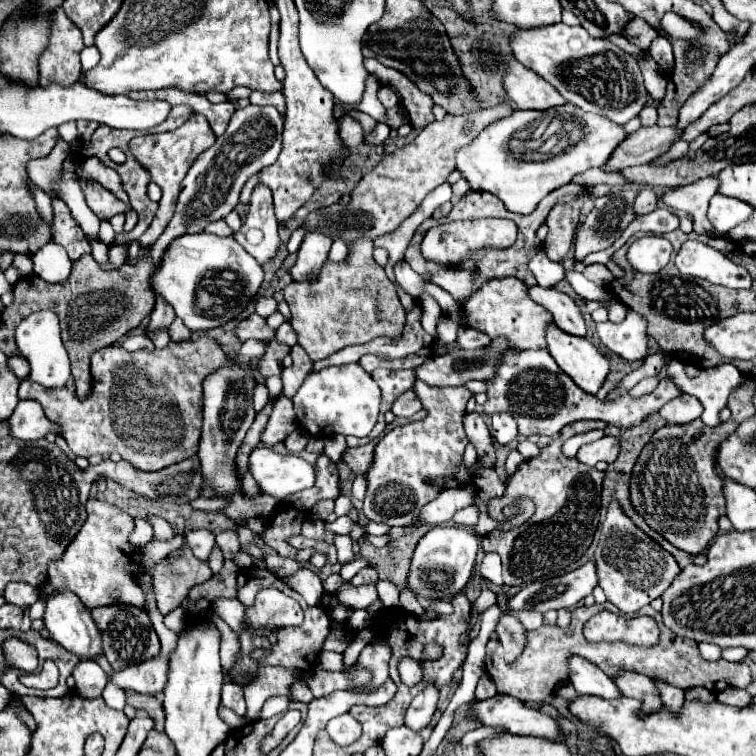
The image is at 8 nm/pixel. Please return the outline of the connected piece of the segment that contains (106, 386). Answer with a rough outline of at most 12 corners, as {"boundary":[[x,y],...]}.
{"boundary":[[210,338],[106,346],[94,388],[20,382],[76,456],[156,472],[198,452]]}

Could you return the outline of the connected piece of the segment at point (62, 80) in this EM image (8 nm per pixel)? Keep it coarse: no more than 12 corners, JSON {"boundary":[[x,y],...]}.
{"boundary":[[54,10],[40,56],[40,86],[72,86],[84,42],[80,28]]}

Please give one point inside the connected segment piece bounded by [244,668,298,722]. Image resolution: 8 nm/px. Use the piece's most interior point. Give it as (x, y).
(270, 681)

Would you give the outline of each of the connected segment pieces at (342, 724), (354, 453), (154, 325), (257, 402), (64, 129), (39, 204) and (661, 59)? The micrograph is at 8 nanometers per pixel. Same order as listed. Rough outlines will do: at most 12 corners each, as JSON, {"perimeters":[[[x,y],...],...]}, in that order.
{"perimeters":[[[350,714],[332,718],[326,732],[338,746],[350,746],[362,726]],[[374,442],[346,448],[342,460],[362,474],[372,462]],[[156,300],[156,308],[150,314],[146,336],[156,330],[168,328],[174,320],[172,306],[164,300]],[[258,383],[252,394],[253,406],[259,412],[268,401],[265,383]],[[74,121],[60,125],[58,133],[66,142],[77,138]],[[28,184],[34,192],[36,208],[42,220],[52,224],[50,196],[36,184]],[[657,36],[648,52],[663,72],[674,71],[673,49]]]}

